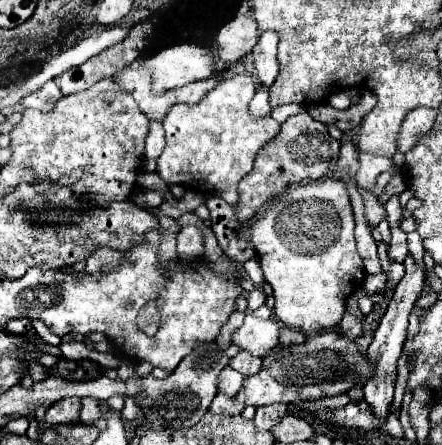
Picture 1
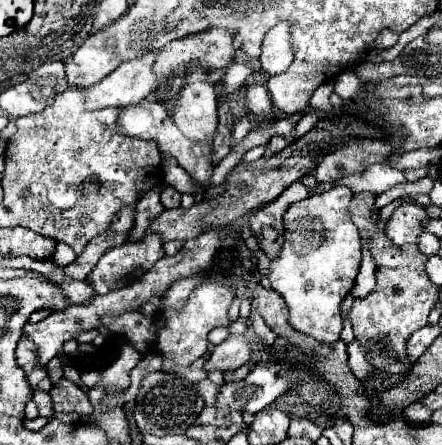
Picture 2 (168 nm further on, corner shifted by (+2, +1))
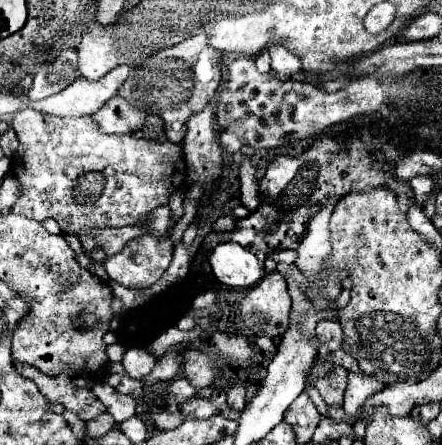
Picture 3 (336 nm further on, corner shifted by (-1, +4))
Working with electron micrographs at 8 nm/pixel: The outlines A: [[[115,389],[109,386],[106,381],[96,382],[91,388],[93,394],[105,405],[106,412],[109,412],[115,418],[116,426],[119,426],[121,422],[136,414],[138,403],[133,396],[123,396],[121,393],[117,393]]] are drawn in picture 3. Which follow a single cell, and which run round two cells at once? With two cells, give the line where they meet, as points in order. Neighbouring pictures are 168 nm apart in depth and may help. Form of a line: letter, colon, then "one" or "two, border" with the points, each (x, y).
A: one

